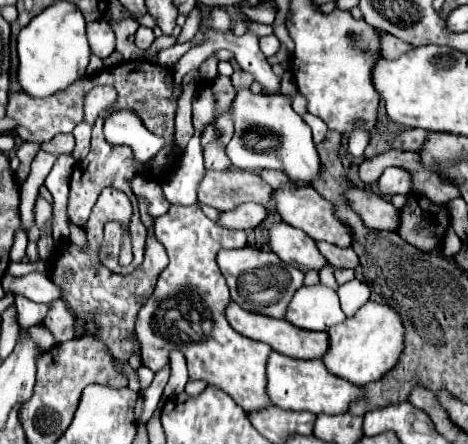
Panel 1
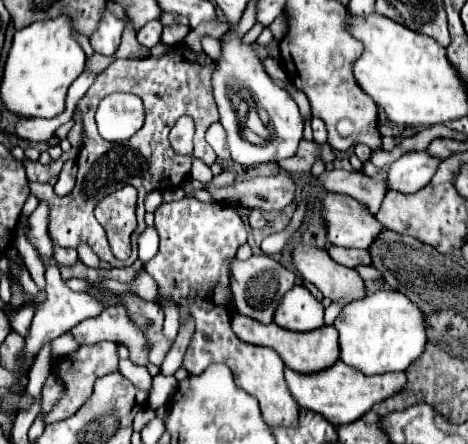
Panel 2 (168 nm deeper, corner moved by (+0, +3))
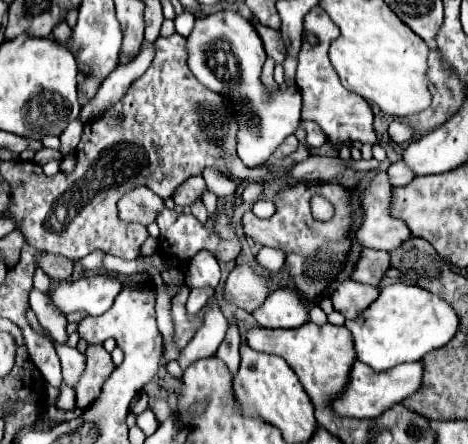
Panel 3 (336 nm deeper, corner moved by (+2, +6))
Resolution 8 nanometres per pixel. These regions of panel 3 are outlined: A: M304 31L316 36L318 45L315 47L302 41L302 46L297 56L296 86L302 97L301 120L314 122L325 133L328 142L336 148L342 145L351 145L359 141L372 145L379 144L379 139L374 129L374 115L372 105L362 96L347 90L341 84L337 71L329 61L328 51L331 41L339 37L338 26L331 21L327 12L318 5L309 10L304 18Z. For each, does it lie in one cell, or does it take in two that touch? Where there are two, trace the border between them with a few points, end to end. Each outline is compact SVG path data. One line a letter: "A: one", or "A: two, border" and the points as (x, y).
A: one

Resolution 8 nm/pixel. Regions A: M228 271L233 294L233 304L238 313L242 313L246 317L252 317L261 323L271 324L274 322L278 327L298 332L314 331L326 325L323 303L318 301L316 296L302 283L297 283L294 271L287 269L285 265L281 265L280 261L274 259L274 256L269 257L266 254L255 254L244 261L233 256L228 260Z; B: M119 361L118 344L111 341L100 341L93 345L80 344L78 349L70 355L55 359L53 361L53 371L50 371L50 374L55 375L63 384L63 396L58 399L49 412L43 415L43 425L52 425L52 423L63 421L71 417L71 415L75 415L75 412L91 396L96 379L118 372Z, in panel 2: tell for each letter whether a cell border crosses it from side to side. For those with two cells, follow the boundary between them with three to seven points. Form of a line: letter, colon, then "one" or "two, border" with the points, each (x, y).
A: two, border (296, 282), (278, 303), (273, 313), (274, 321)
B: one

